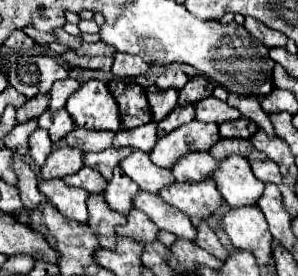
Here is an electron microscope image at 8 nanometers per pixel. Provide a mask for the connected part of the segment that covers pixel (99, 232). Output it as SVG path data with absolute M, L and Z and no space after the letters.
M88 194L88 226L98 238L98 244L102 248L114 248L116 234L114 228L124 222L124 216L110 210L108 204L100 194Z

